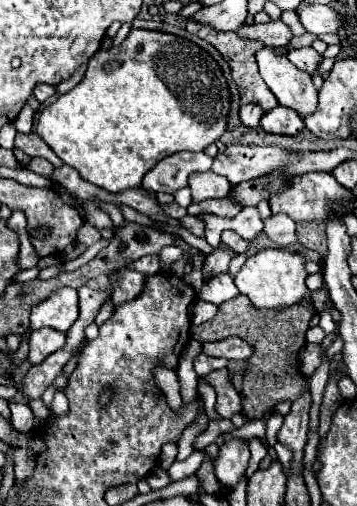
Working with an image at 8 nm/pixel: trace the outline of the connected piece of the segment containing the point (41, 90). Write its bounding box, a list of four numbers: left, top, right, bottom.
[33,83,55,103]

